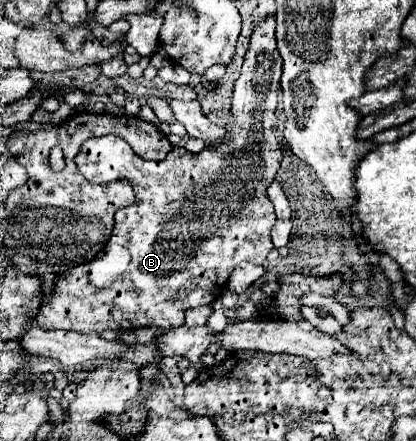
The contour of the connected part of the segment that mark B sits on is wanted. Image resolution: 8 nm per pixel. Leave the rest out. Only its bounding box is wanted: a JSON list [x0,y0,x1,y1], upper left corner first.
[30,17,282,333]

